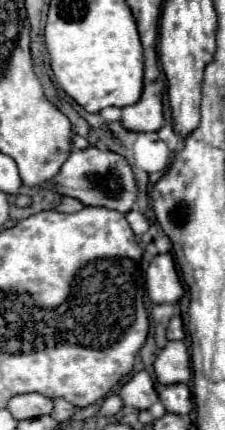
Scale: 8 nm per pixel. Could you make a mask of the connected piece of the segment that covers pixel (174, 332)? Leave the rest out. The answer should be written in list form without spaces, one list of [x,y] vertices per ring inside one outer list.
[[[175,315],[167,327],[167,339],[185,339],[185,331],[183,331],[183,321],[179,315]]]

